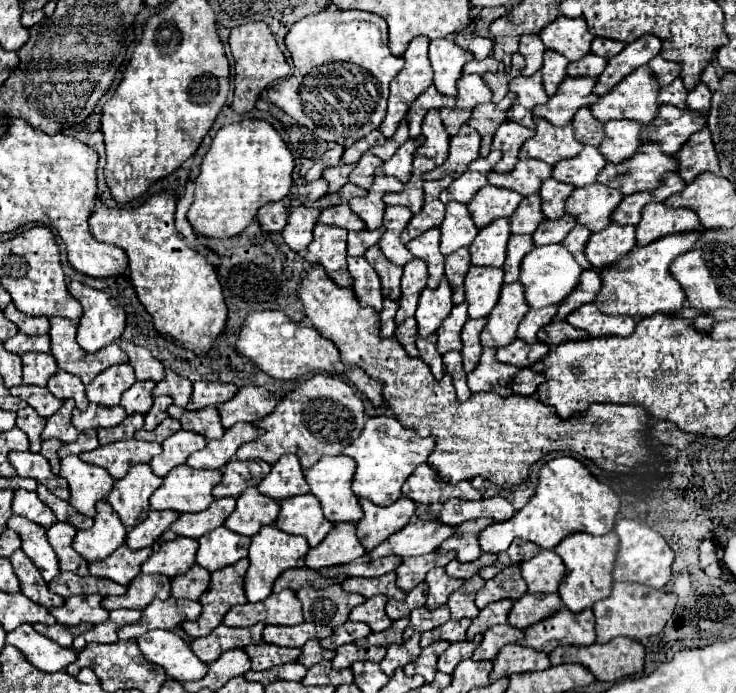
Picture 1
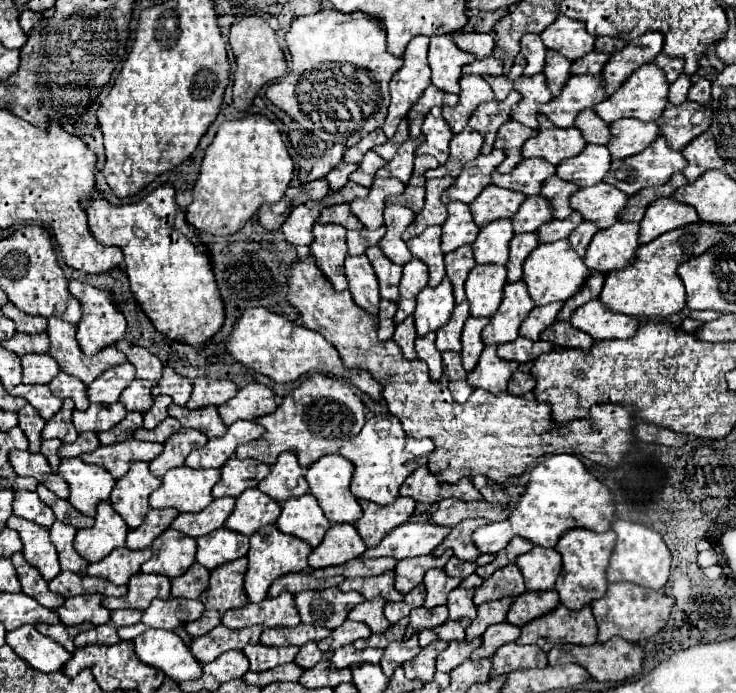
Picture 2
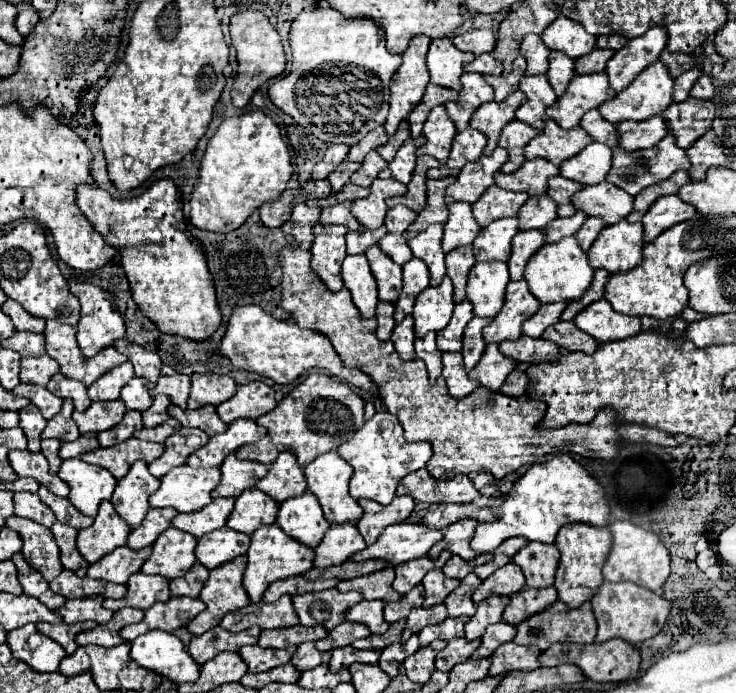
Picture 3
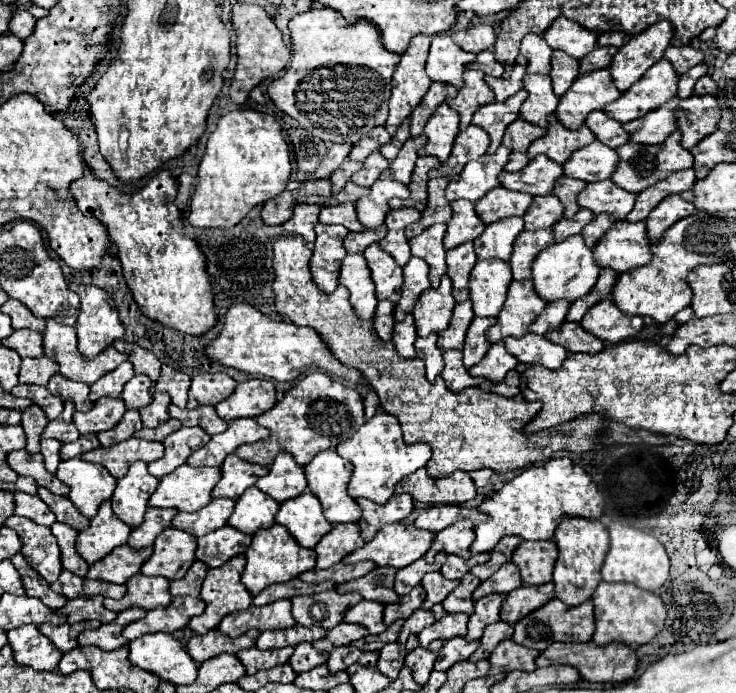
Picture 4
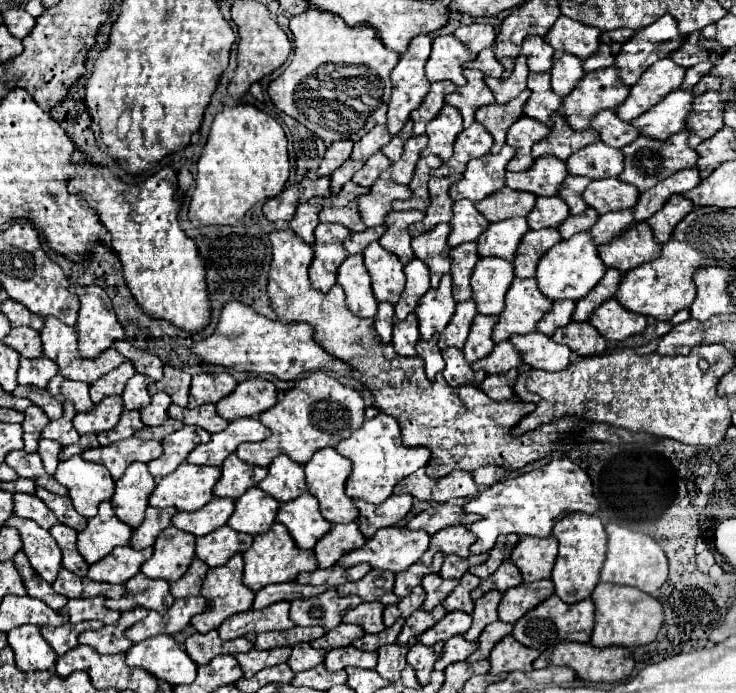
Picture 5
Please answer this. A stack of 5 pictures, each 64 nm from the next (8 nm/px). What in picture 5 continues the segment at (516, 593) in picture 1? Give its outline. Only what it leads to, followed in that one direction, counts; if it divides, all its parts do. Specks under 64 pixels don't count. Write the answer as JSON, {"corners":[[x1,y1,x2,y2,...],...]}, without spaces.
{"corners":[[506,560,506,562,498,568,496,574,492,574,492,576,486,578,486,580,482,580,480,588,482,588,482,592,490,592,490,590,506,592,508,588,514,588,514,586,518,586,520,582,522,582,522,574,518,572,518,568,516,568,510,560]]}

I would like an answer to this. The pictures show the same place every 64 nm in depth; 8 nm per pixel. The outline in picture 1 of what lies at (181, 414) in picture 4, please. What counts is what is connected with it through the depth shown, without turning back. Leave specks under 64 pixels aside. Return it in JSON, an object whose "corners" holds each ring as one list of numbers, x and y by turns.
{"corners":[[170,406,168,414,178,420,182,424,184,430,192,430,202,434,206,440,212,438,220,438,224,434,224,428,220,424,220,416,216,408,204,408,204,410,196,410,196,412,188,412,186,408,180,406]]}

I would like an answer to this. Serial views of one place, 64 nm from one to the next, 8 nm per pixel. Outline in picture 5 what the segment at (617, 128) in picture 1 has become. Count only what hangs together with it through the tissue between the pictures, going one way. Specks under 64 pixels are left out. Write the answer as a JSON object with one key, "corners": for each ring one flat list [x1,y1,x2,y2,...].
{"corners":[[678,88,676,92,670,92,660,104,644,112,644,116,632,120,632,126,640,132,640,136,666,140,672,134,684,130,684,120,692,108,692,98,692,92]]}

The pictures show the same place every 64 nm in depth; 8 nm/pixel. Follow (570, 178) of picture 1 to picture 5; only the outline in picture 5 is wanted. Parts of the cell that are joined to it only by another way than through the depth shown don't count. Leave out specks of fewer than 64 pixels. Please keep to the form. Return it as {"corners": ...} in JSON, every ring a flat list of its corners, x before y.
{"corners":[[594,142,586,148,576,150,568,160,568,174,586,176,590,180,602,180,618,176,624,168,624,154,618,148,606,146,604,142]]}

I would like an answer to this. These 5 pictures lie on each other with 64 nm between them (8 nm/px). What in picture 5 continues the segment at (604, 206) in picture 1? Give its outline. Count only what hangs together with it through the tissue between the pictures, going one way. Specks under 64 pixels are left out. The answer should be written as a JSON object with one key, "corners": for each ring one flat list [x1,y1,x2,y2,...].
{"corners":[[604,178,594,180,584,190,582,198,588,206,592,206,598,214,616,212,616,210,630,210,638,202,638,188,620,182,618,178]]}

